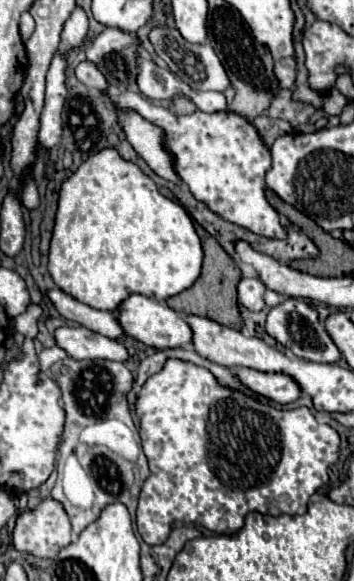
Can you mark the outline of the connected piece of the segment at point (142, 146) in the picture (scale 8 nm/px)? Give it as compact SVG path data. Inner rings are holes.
M118 112L120 126L126 132L128 142L134 146L134 150L148 162L148 166L162 178L178 182L178 176L174 172L174 162L170 152L162 144L162 130L144 118L140 118L136 112Z

